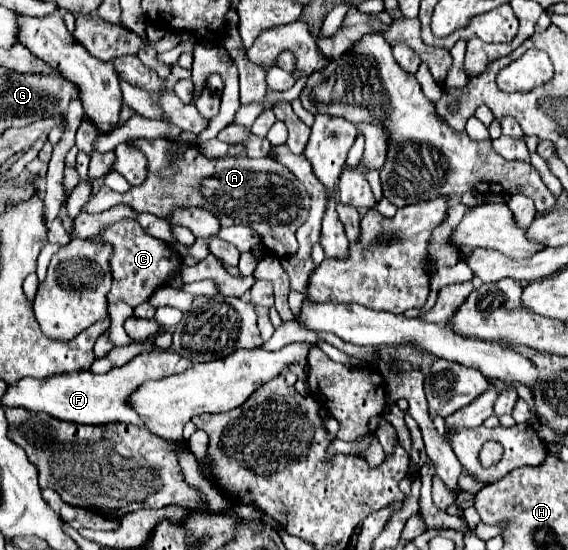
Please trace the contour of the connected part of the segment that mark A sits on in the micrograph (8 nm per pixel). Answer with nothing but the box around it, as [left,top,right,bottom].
[83,138,311,258]

